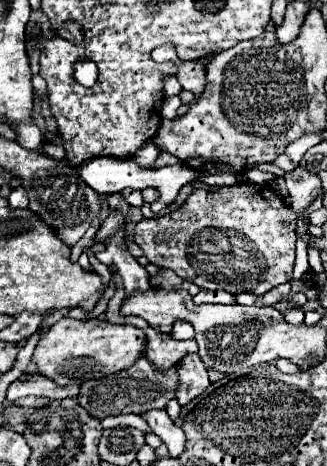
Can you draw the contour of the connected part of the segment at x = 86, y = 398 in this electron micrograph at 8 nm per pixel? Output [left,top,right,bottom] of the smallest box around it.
[78,356,180,420]

